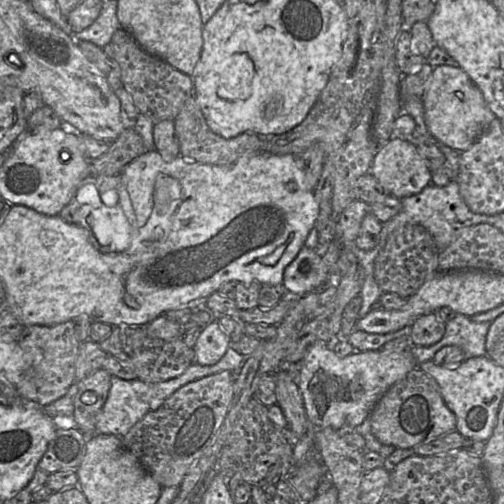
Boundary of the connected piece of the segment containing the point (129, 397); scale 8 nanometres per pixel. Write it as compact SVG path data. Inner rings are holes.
M229 346L224 356L216 364L200 365L193 362L183 373L165 381L145 382L139 379L123 380L112 376L107 399L101 411L96 416L95 432L97 434L112 434L117 437L124 436L148 412L159 408L163 402L180 387L201 377L217 372L225 370L234 372L239 367L242 367L244 357L248 356L243 356Z

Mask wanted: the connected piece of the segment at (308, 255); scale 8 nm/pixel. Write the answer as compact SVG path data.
M303 246L296 258L285 268L282 287L288 294L304 296L327 282L327 268L322 256Z

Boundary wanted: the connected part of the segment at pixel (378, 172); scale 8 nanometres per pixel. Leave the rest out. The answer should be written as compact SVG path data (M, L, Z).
M390 139L374 156L371 174L386 194L399 199L419 193L431 183L431 171L410 141Z

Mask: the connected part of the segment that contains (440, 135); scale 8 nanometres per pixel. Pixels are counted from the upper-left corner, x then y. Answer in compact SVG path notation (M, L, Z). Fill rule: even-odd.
M440 65L433 68L422 102L430 134L457 151L469 149L496 118L482 92L459 66Z

